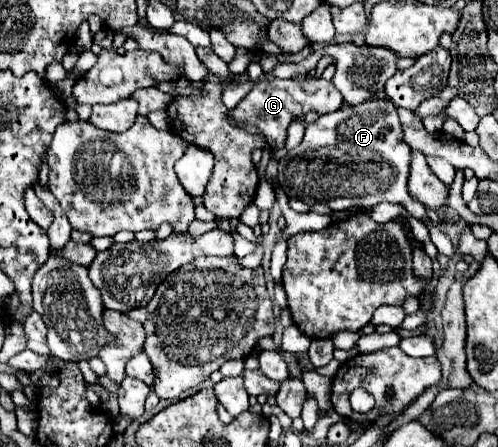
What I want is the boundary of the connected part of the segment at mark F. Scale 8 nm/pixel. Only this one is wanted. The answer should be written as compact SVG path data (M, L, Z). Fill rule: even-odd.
M366 101L352 109L340 109L322 115L318 121L306 125L304 139L294 151L294 157L282 157L278 165L278 181L288 197L300 199L310 207L316 203L324 203L334 211L350 209L354 205L376 205L382 201L390 201L396 205L404 205L412 217L420 221L426 219L426 207L422 203L416 203L406 191L410 147L402 141L402 125L396 107L390 101Z

